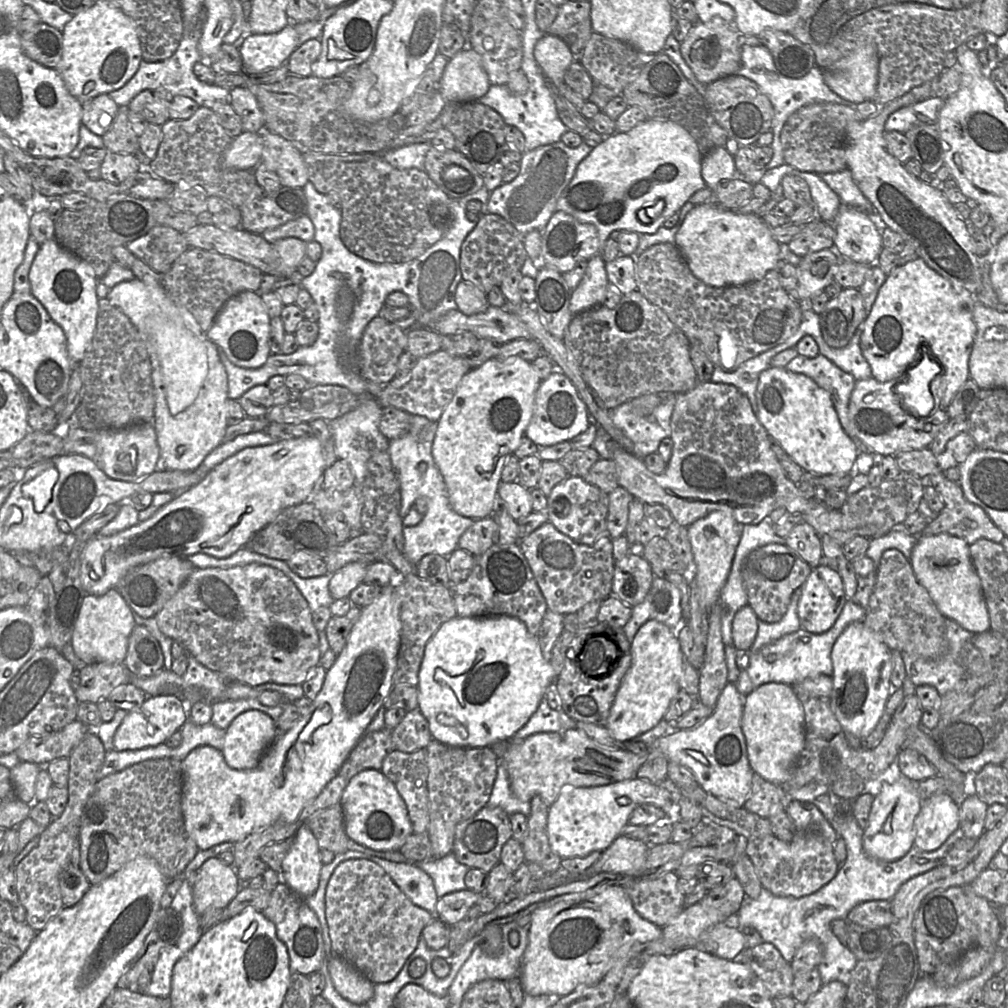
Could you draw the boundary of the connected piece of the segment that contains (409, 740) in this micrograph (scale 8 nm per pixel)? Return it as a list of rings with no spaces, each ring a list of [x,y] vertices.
[[[418,710],[406,712],[405,717],[391,731],[394,749],[413,753],[428,746],[432,736],[427,719]]]

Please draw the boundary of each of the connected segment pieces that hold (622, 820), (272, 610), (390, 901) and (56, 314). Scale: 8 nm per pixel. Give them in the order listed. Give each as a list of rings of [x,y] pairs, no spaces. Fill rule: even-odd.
[[[637,777],[594,787],[563,786],[555,802],[548,808],[550,847],[562,859],[584,857],[594,851],[603,853],[628,824],[633,810],[643,804],[661,808],[672,823],[681,820],[673,811],[672,794],[667,788]]]
[[[258,563],[232,568],[195,568],[175,595],[169,599],[163,608],[154,616],[160,631],[183,644],[190,657],[195,658],[202,665],[224,677],[228,682],[239,682],[256,687],[265,683],[284,685],[302,684],[320,663],[319,633],[313,624],[313,613],[309,605],[295,584],[280,570]]]
[[[366,859],[345,860],[335,868],[325,891],[325,913],[332,953],[353,965],[374,984],[389,982],[398,975],[417,948],[423,929],[436,918],[414,905],[379,865]]]
[[[55,239],[40,245],[29,271],[30,294],[47,310],[50,317],[64,331],[67,351],[72,364],[80,364],[94,337],[98,302],[98,278],[82,259],[60,245]]]

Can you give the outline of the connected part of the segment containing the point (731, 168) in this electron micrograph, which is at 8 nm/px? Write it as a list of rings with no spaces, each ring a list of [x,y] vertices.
[[[724,146],[713,147],[703,156],[701,175],[712,191],[721,181],[731,179],[735,174],[734,156]]]

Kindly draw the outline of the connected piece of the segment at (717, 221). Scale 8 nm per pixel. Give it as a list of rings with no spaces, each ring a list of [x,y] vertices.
[[[708,203],[696,205],[687,213],[675,235],[674,244],[691,272],[705,284],[718,288],[741,286],[760,280],[768,271],[776,268],[780,259],[780,243],[772,236],[763,218]]]

